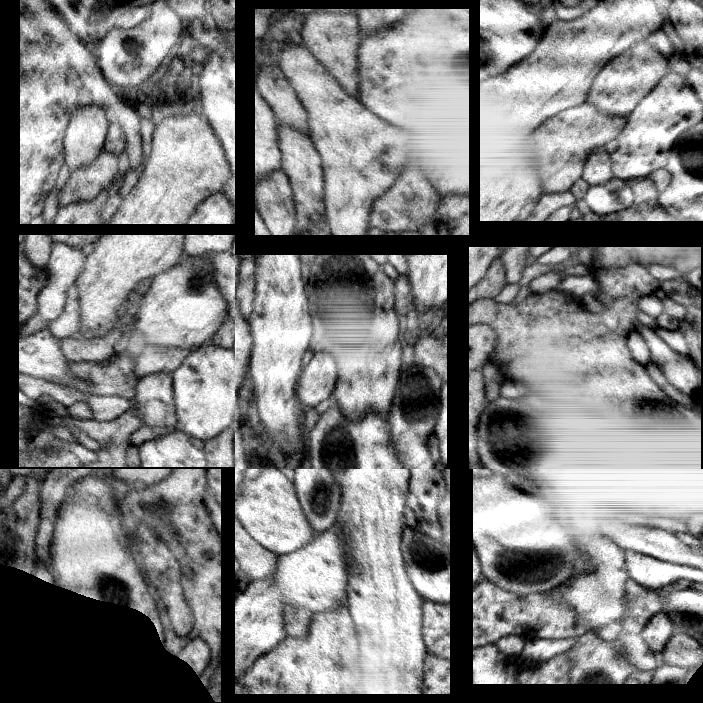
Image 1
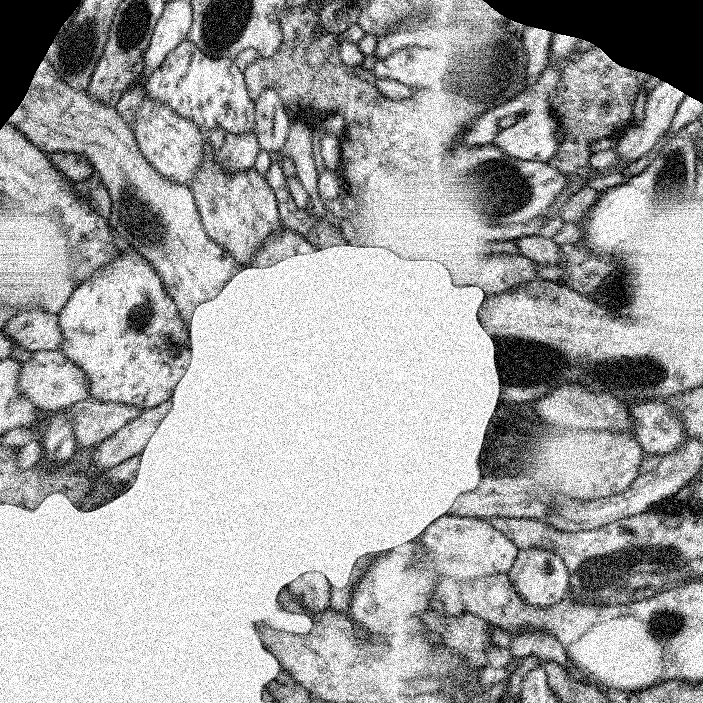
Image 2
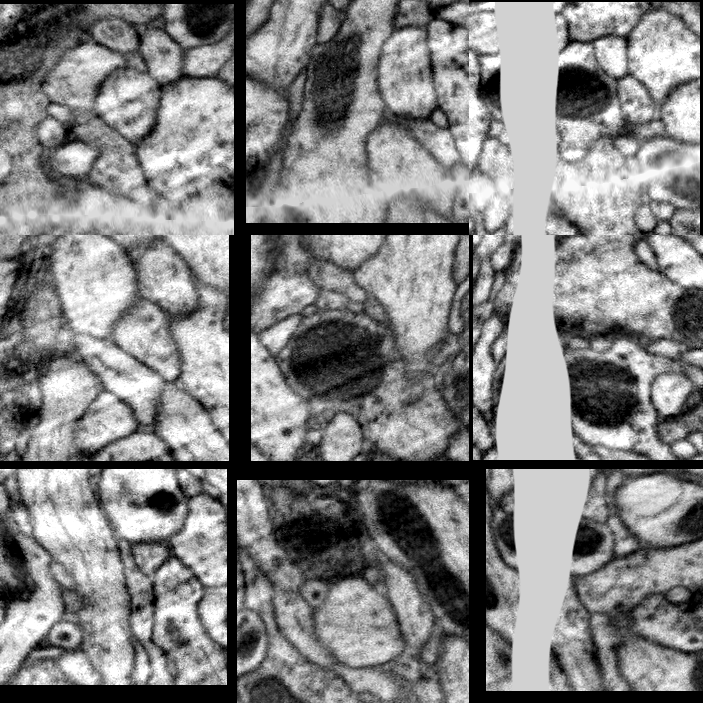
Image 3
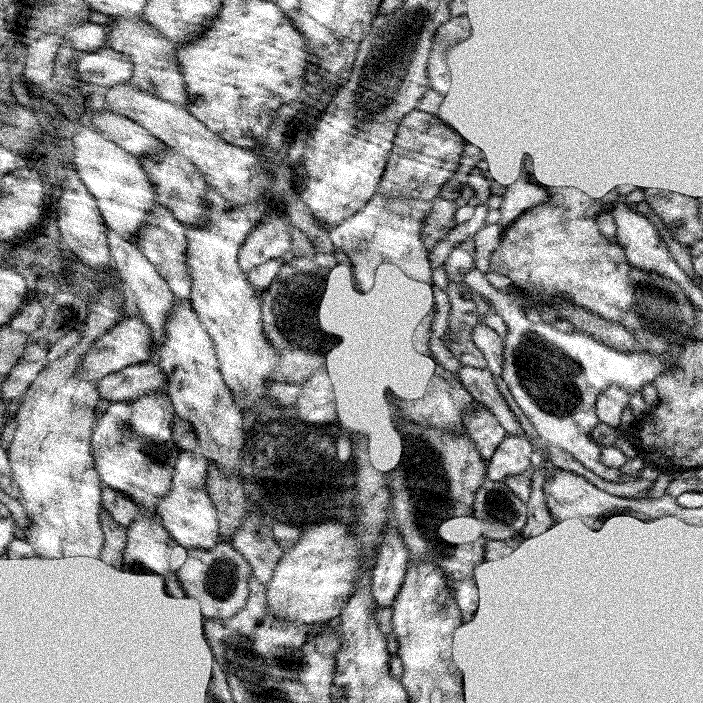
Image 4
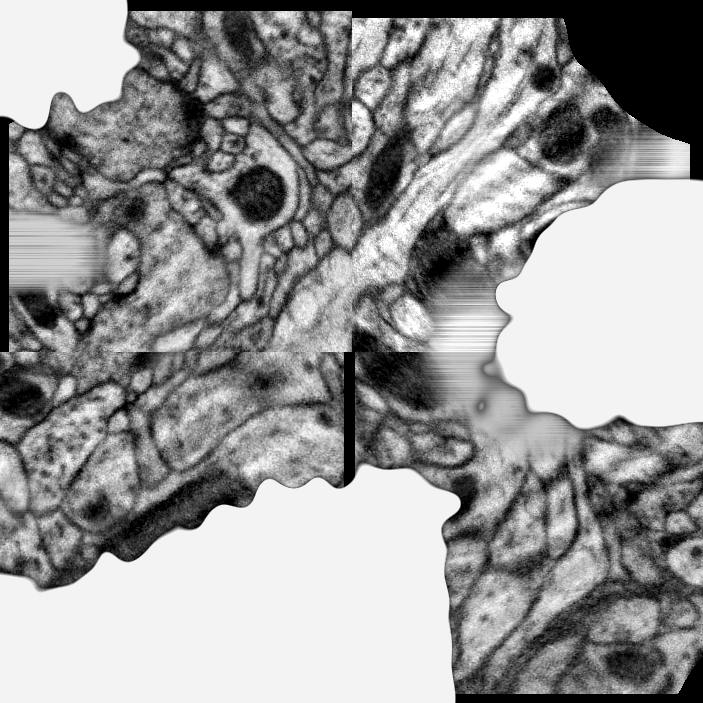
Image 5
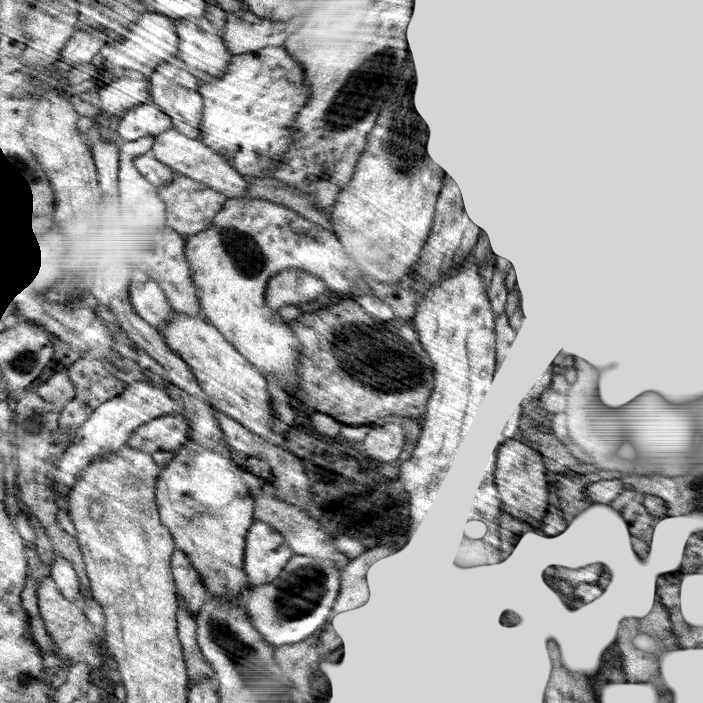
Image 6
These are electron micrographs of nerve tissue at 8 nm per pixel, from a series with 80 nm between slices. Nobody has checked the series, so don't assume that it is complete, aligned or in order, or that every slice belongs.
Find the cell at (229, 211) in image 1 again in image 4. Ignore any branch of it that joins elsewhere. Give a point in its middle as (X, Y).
(130, 341)

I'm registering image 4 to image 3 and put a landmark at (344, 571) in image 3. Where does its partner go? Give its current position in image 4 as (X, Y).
(330, 514)

